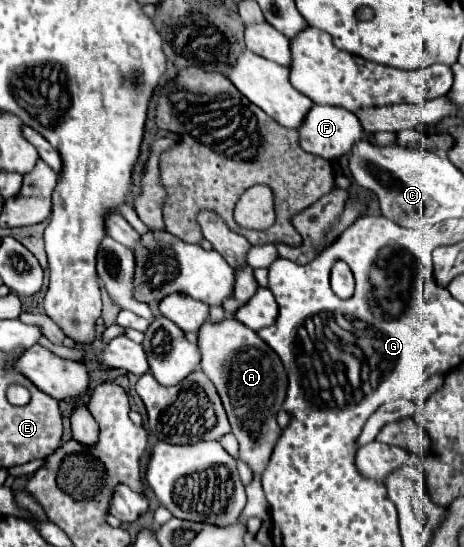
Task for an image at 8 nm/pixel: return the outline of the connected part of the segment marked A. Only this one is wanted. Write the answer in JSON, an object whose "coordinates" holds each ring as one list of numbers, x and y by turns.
{"coordinates":[[226,318,220,324,204,322,198,330,198,348,202,352,202,370,214,382,226,408,232,434,240,444,238,458,250,466,254,476,262,476,266,464,270,462,274,444,282,434,276,414,282,410,286,400,286,368,280,356,276,356,258,332,232,318]]}

